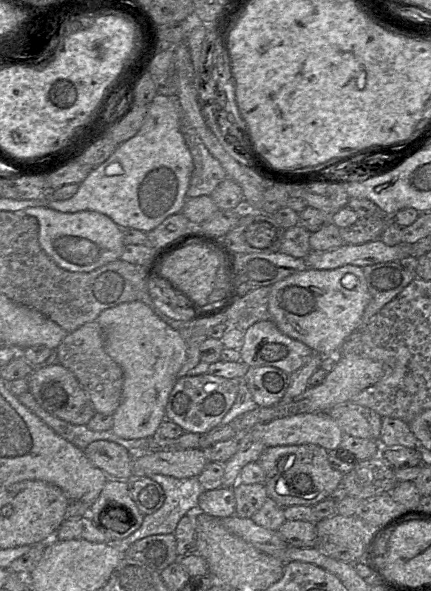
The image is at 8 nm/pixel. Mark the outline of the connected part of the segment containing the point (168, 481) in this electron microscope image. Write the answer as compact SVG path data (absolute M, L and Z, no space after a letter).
M161 474L146 476L162 487L165 493L165 501L156 512L144 515L143 523L137 531L123 540L109 541L108 544L112 544L124 555L130 544L145 537L174 534L182 517L198 511L199 497L205 491L197 477L178 479Z

